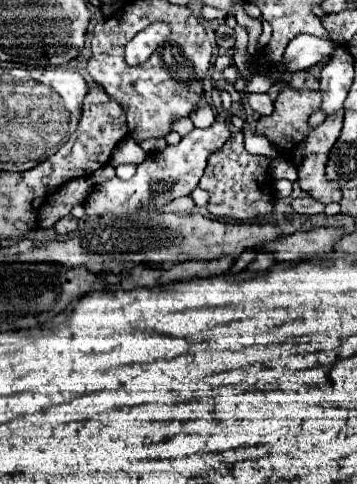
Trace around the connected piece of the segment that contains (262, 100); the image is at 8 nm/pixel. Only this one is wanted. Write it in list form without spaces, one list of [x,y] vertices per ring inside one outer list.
[[[248,94],[246,100],[248,100],[248,106],[250,106],[254,112],[262,114],[262,116],[264,116],[264,114],[270,114],[270,112],[274,110],[274,104],[272,104],[272,100],[270,100],[268,94]]]

